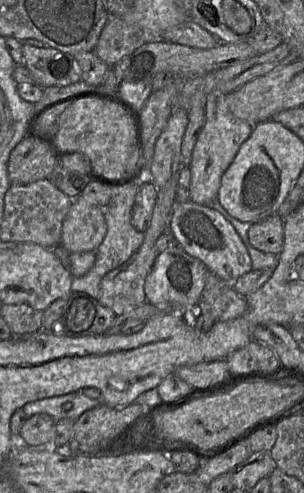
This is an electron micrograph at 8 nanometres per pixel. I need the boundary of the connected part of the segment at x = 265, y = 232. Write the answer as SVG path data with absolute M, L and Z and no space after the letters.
M273 215L248 230L249 243L255 249L272 255L280 255L284 248L284 219Z

